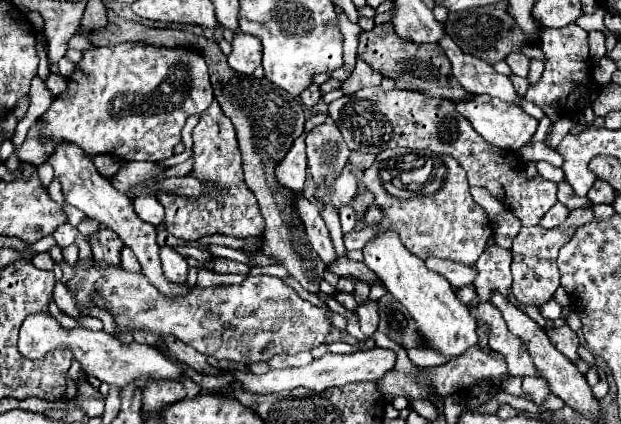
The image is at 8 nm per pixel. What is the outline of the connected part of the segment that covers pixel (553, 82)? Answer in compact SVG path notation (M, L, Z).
M576 24L564 28L544 28L540 46L546 54L546 70L538 84L530 86L526 92L526 100L532 100L538 106L556 104L562 112L574 112L576 104L586 90L596 88L592 78L592 60L588 54L588 32Z

